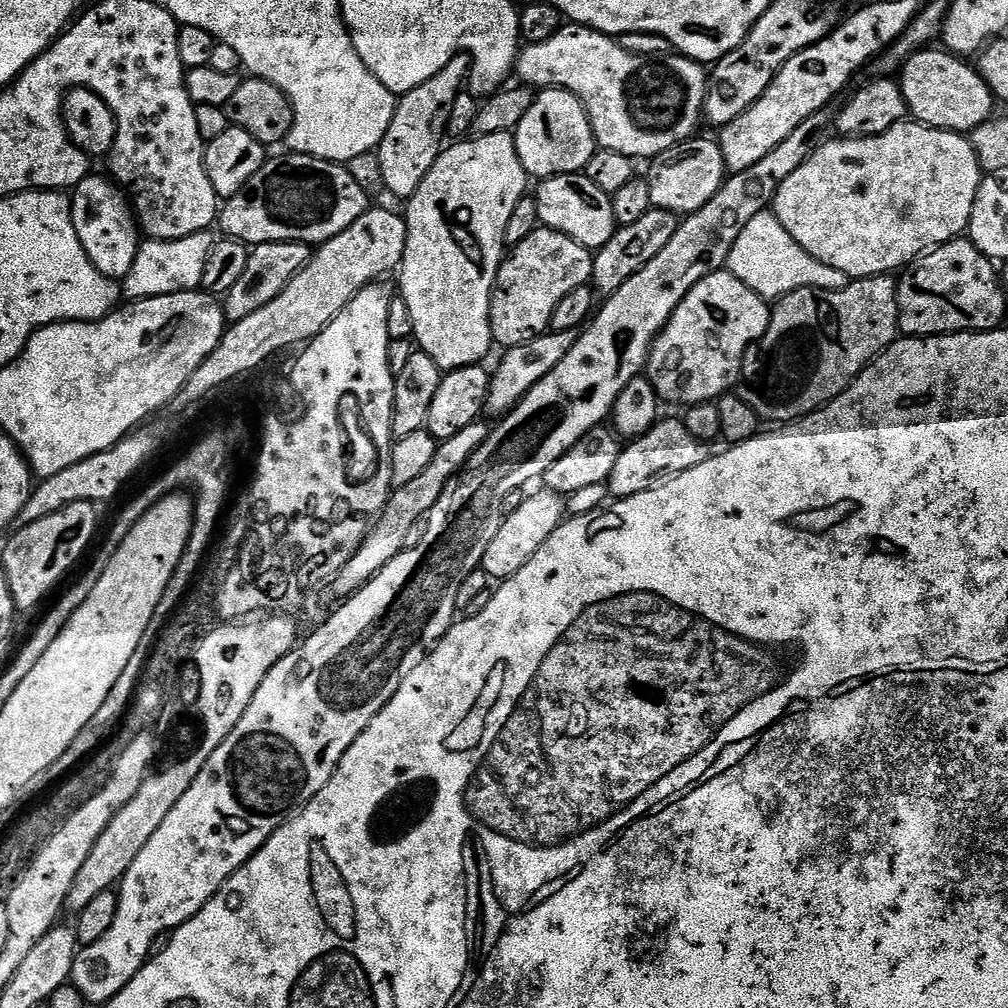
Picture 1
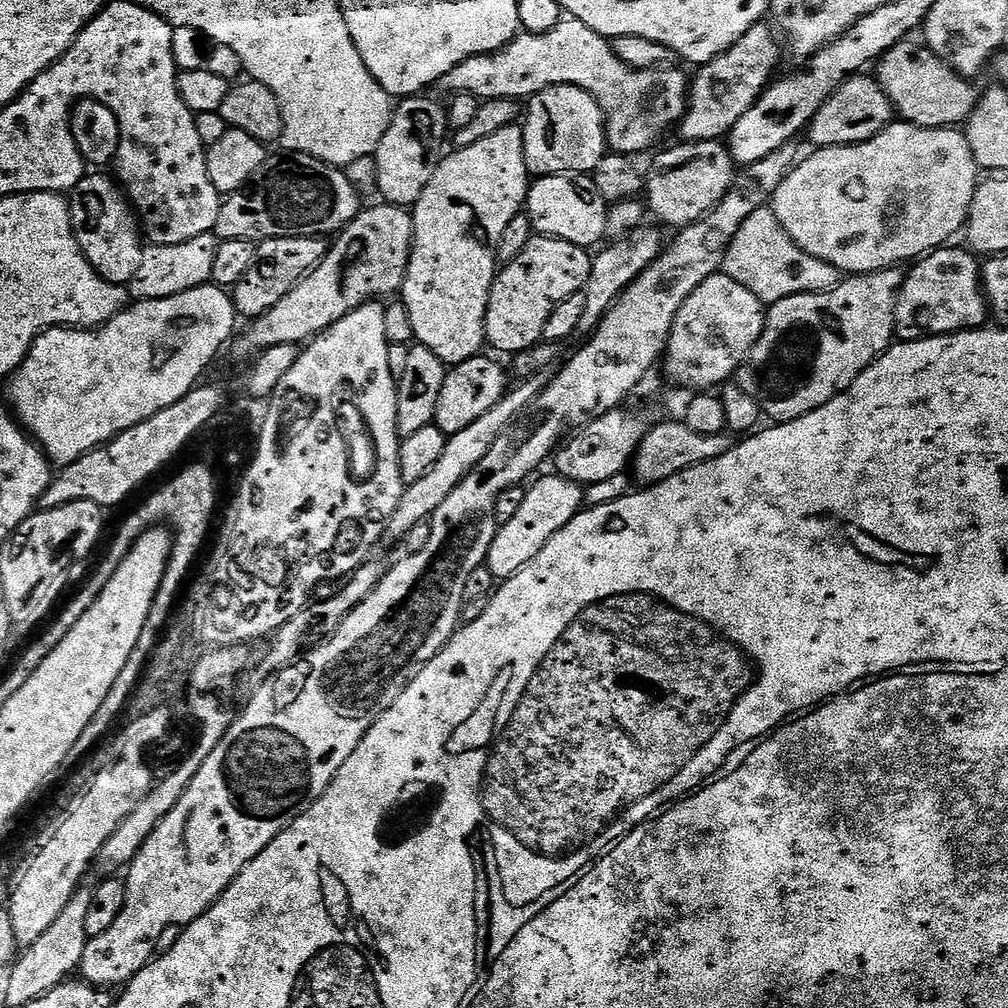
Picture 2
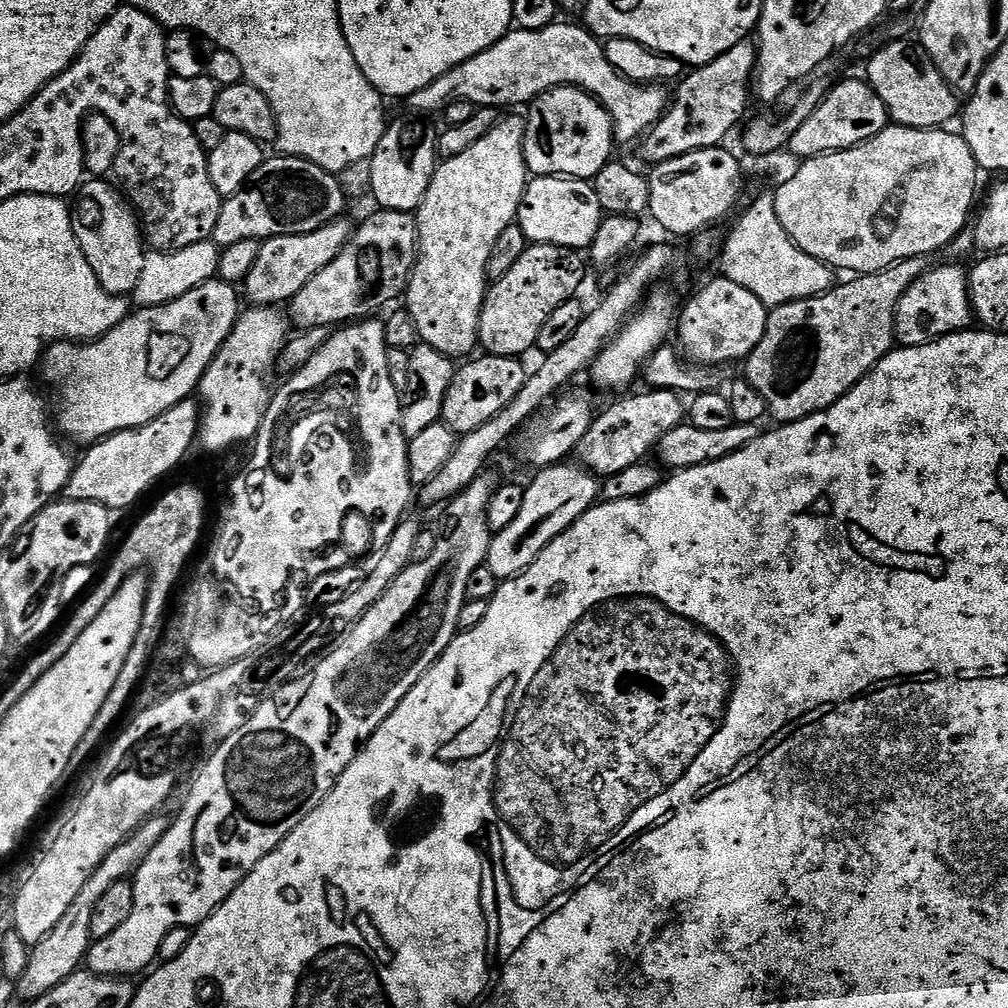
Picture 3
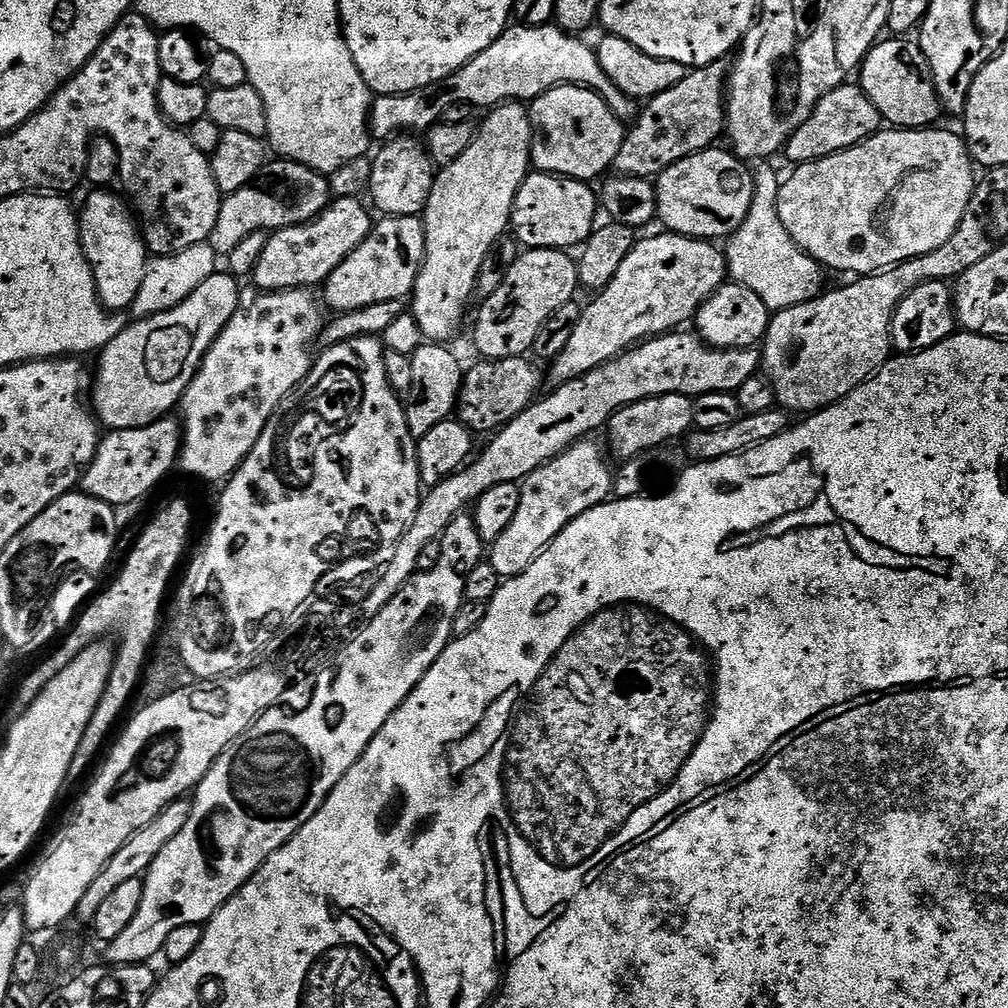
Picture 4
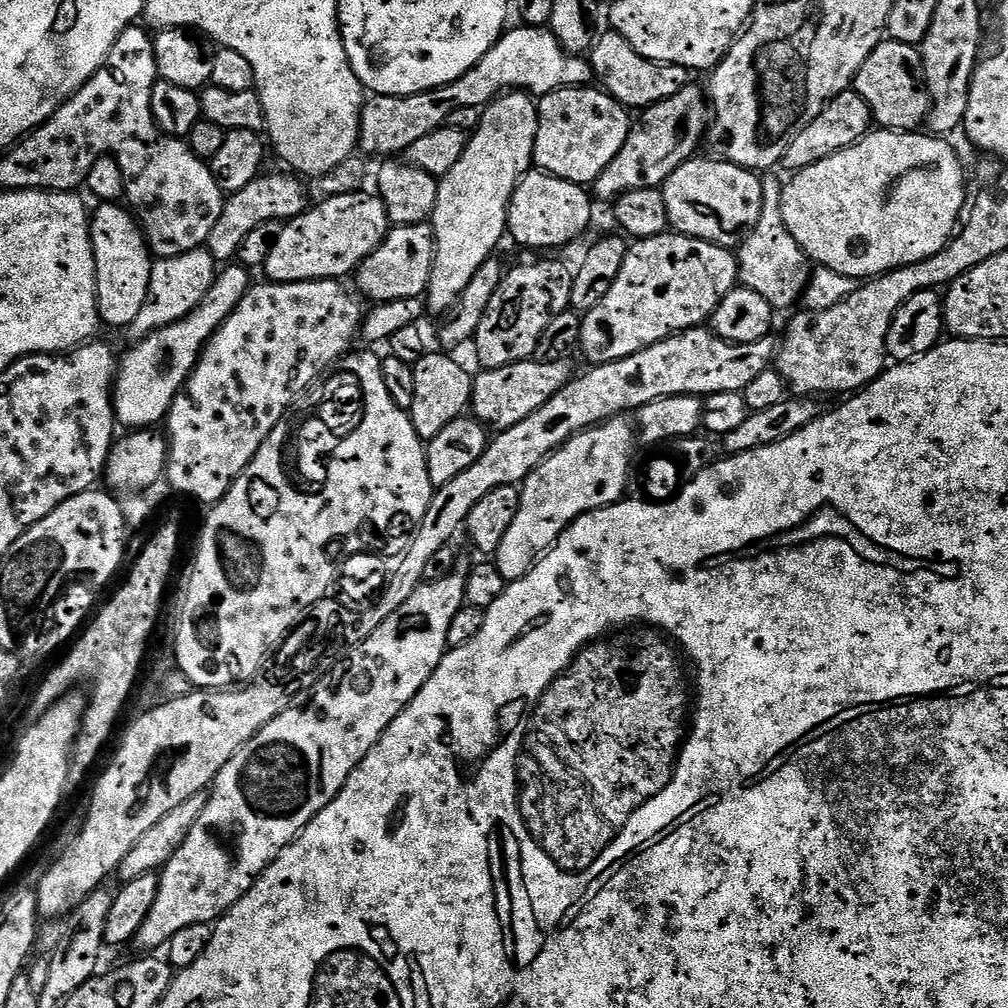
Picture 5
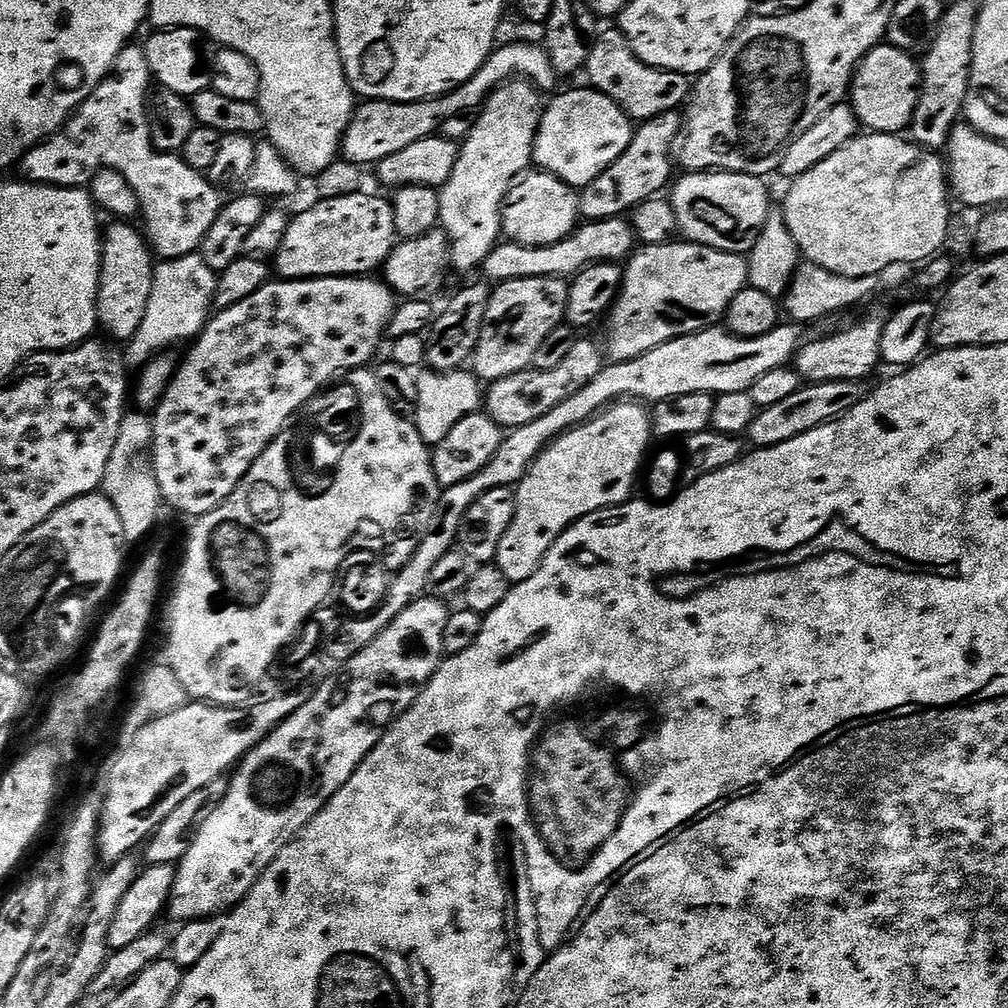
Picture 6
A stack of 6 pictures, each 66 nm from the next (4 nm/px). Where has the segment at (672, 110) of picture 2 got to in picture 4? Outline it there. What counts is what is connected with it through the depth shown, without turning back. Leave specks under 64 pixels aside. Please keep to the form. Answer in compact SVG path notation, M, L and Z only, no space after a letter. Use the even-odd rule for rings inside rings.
M509 26L504 33L494 41L482 54L478 54L466 66L450 74L442 82L431 84L429 88L419 88L413 92L401 92L398 96L376 96L372 101L372 115L368 118L368 126L373 137L380 142L387 142L401 134L424 134L428 129L441 123L450 110L452 104L470 104L473 109L491 110L509 102L531 102L542 93L562 84L579 84L591 88L604 99L610 110L622 122L628 122L637 115L637 105L618 86L610 82L598 62L593 45L583 44L581 37L569 34L559 26L545 26L542 28L525 28L523 26Z

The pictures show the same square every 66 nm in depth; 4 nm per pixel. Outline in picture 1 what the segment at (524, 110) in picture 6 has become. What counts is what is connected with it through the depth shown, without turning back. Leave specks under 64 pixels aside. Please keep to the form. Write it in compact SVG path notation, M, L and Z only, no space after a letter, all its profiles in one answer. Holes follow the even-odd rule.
M499 132L498 134L486 134L475 138L464 138L456 142L453 148L452 145L445 147L440 157L434 162L430 174L426 174L426 178L422 178L422 186L418 186L418 190L414 195L407 197L408 233L406 234L406 250L398 269L398 277L400 276L398 292L399 295L404 297L406 306L410 306L412 336L418 345L419 351L430 354L430 358L434 358L434 362L441 370L465 368L471 364L480 364L487 358L488 351L494 348L492 327L490 326L490 302L492 301L492 290L496 286L496 275L506 255L504 242L506 222L510 222L510 214L514 214L514 206L518 206L518 202L529 191L528 183L530 183L530 177L524 171L522 162L518 158L515 135L512 132Z

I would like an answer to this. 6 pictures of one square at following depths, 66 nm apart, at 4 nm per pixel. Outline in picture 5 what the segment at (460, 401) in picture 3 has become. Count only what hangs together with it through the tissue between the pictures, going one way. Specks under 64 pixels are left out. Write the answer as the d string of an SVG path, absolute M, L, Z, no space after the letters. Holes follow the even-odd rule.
M571 359L541 364L539 360L519 360L510 366L486 368L475 373L472 381L472 402L470 415L472 419L484 425L493 433L510 430L510 426L518 426L522 418L530 418L538 406L546 406L562 386L572 380L574 369Z

